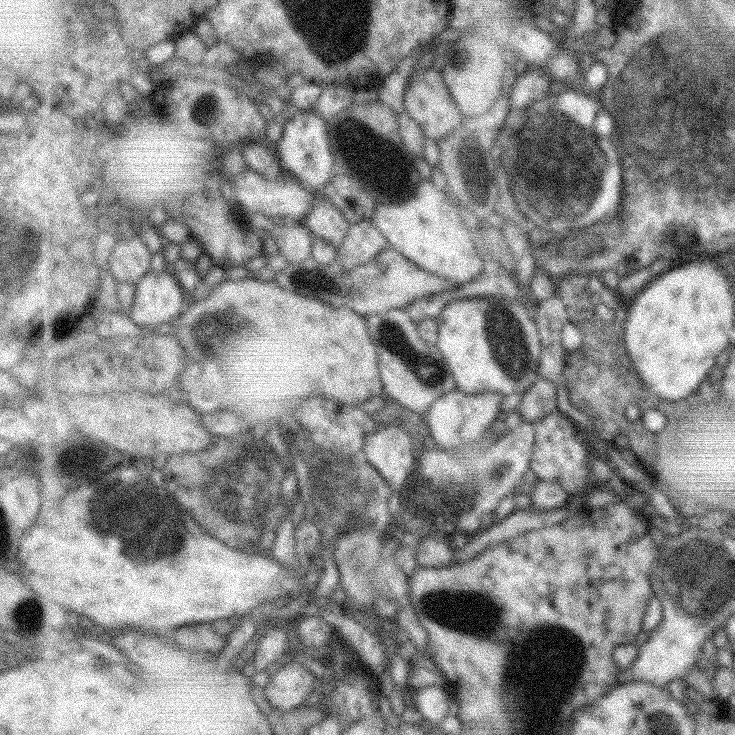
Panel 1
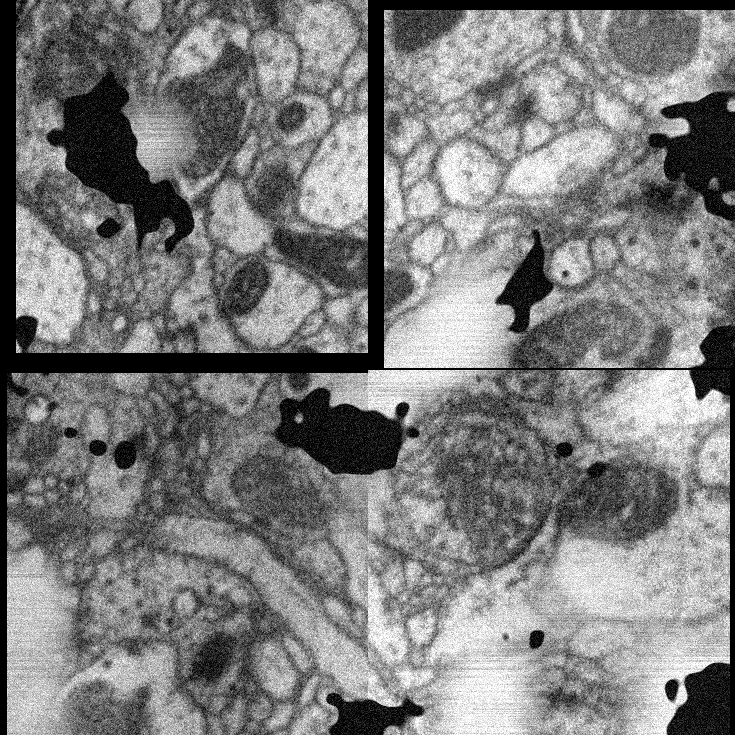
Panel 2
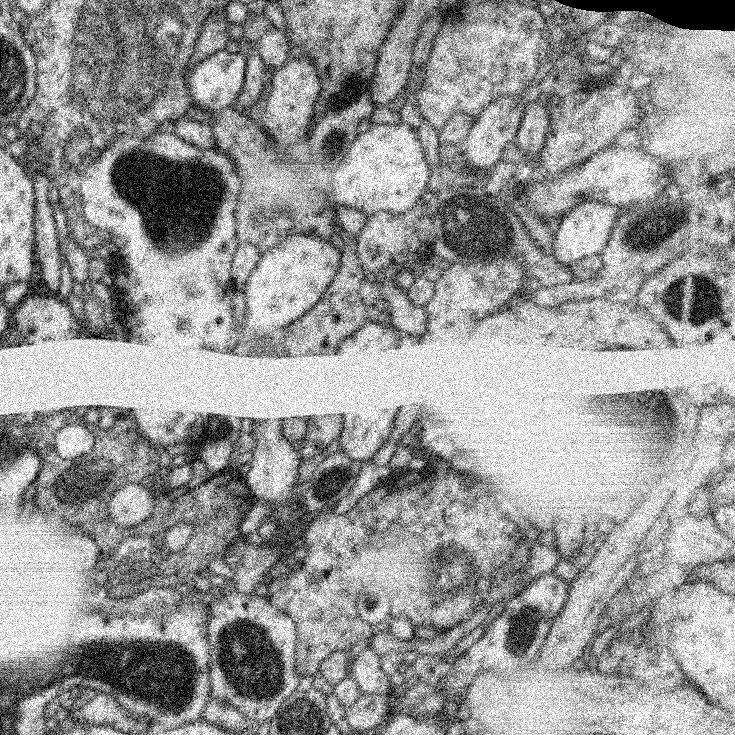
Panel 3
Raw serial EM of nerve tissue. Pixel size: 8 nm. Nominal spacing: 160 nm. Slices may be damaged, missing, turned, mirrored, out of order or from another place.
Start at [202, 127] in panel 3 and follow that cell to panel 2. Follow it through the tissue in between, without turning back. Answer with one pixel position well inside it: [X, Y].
[353, 264]

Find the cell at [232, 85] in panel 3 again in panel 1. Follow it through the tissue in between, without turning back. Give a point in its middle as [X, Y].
[564, 177]

